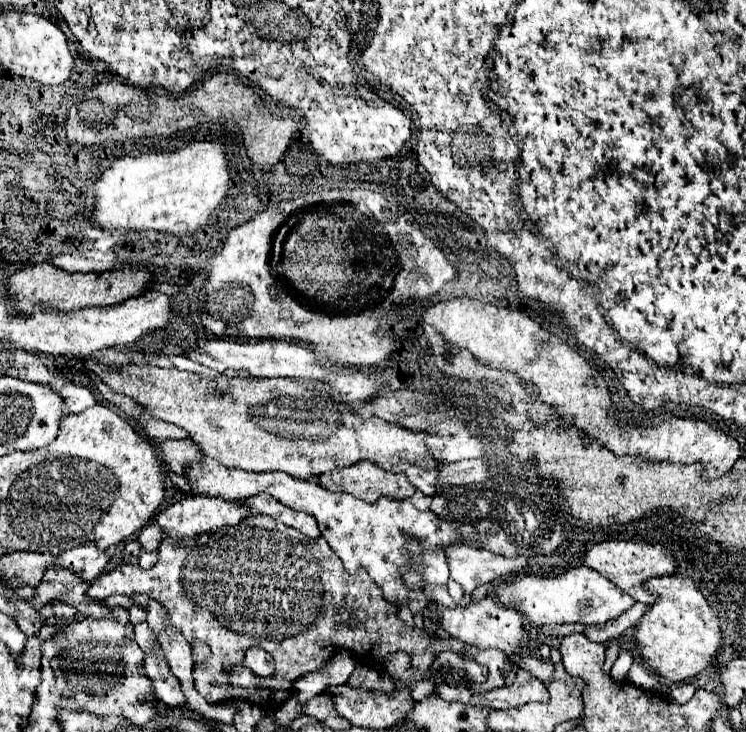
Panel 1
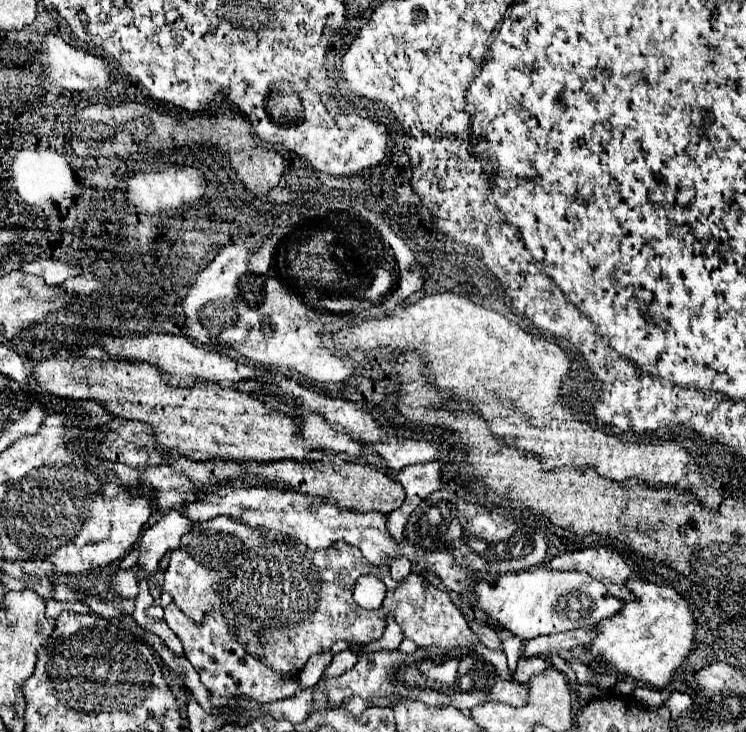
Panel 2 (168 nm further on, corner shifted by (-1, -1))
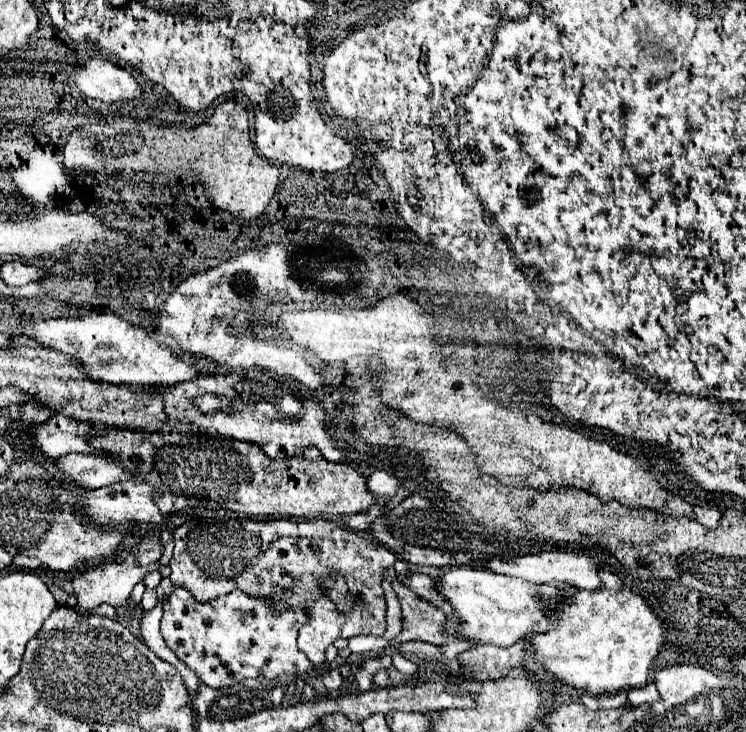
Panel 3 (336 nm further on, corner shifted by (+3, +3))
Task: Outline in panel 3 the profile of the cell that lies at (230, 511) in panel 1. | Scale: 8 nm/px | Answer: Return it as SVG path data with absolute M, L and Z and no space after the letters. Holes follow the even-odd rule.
M128 555L122 563L106 563L104 571L102 565L88 569L82 577L76 577L74 593L78 597L78 605L82 609L92 609L102 603L112 607L128 605L130 591L136 583L140 583L147 573L158 571L160 563L156 562L143 570L136 565L136 557Z

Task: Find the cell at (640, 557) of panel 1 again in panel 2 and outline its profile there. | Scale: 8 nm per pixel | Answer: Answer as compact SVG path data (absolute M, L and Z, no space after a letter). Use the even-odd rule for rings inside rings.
M590 547L572 553L560 553L546 563L548 569L556 571L580 571L588 573L596 581L600 581L610 595L628 601L634 595L624 587L626 579L634 575L634 571L624 563L618 551L608 547Z

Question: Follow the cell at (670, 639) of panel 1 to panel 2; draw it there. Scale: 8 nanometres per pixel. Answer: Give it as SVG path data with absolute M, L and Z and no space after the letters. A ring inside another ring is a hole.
M628 579L626 587L636 595L636 601L626 601L620 613L602 619L594 627L596 637L586 645L586 653L600 665L612 665L618 675L662 689L694 647L696 621L692 617L692 609L670 585Z

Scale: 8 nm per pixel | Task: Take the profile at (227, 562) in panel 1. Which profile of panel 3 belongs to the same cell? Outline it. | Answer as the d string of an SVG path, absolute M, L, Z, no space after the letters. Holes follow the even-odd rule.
M190 519L184 521L174 531L174 557L170 561L170 581L174 587L184 587L192 593L196 601L210 601L220 595L228 595L236 589L256 597L256 599L272 599L282 601L290 607L300 607L306 613L306 623L300 627L298 649L308 655L312 665L324 663L326 647L338 639L350 639L356 635L384 635L386 631L386 601L384 591L380 587L382 573L386 571L386 547L376 543L374 539L356 533L354 529L340 527L328 519L318 521L298 521L293 519ZM344 575L352 599L352 607L348 611L338 611L328 599L328 593L322 589L322 577Z

